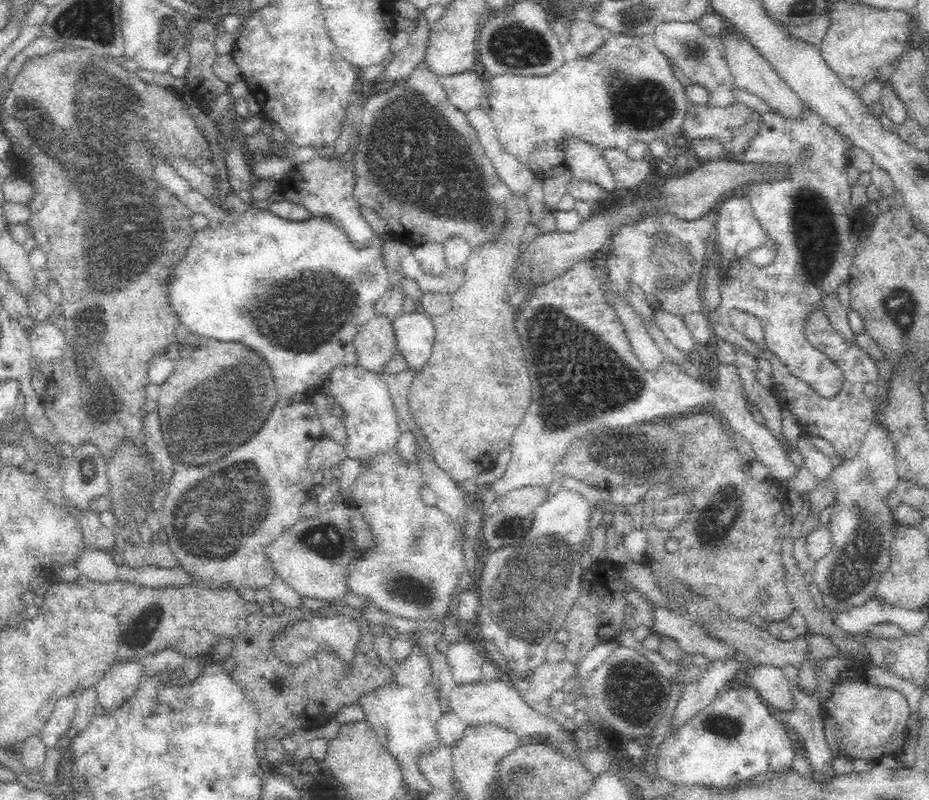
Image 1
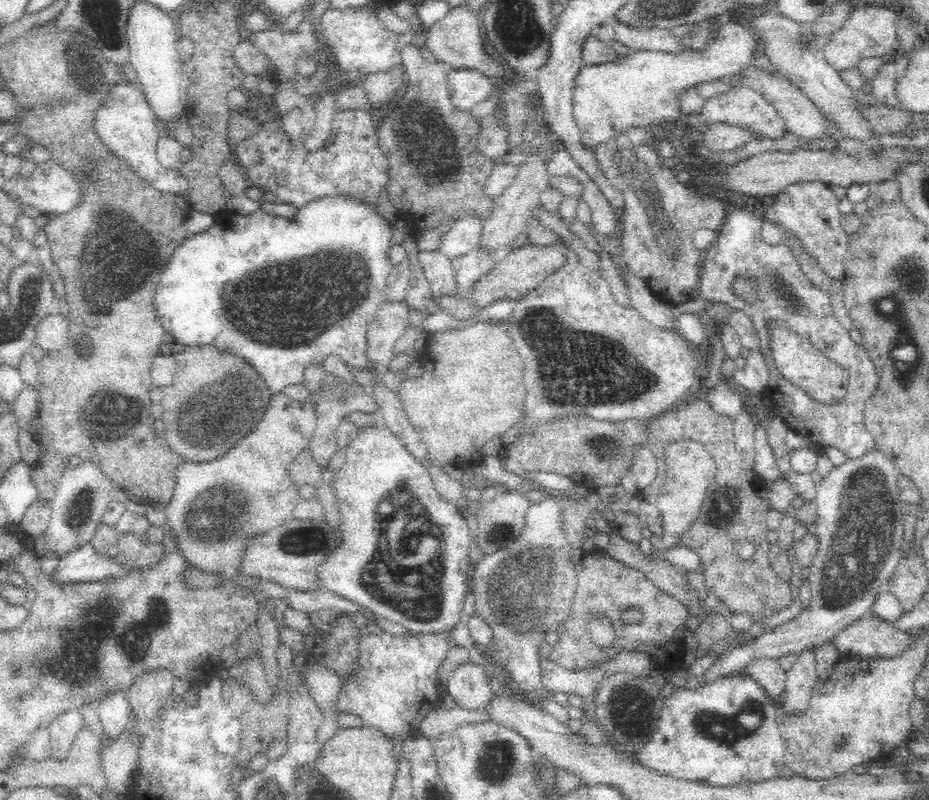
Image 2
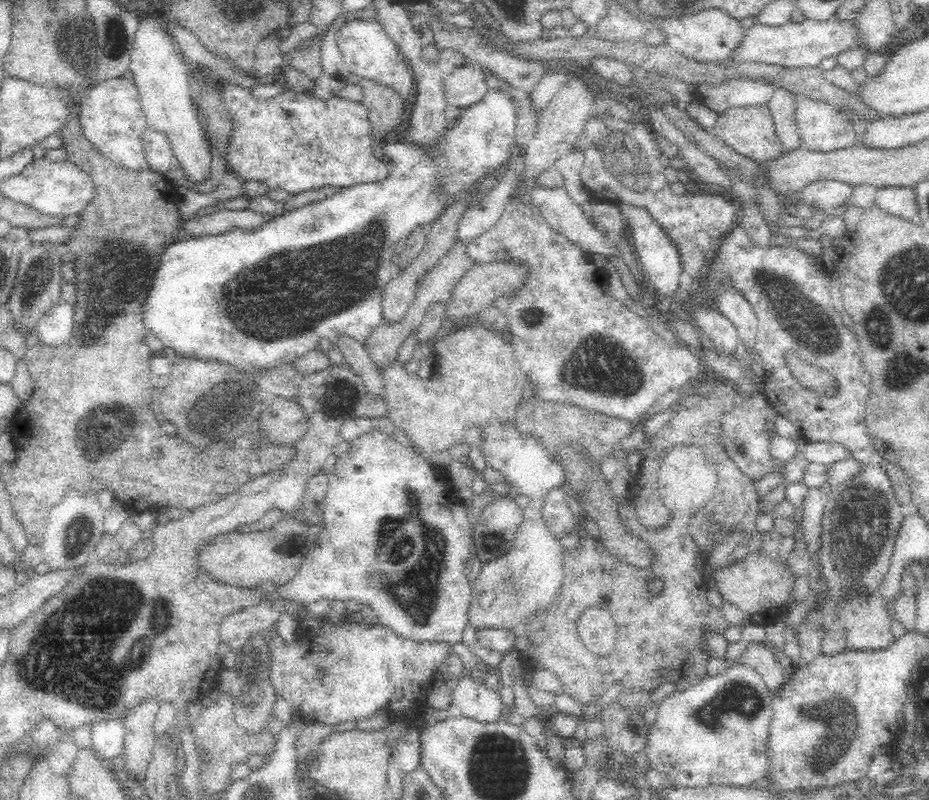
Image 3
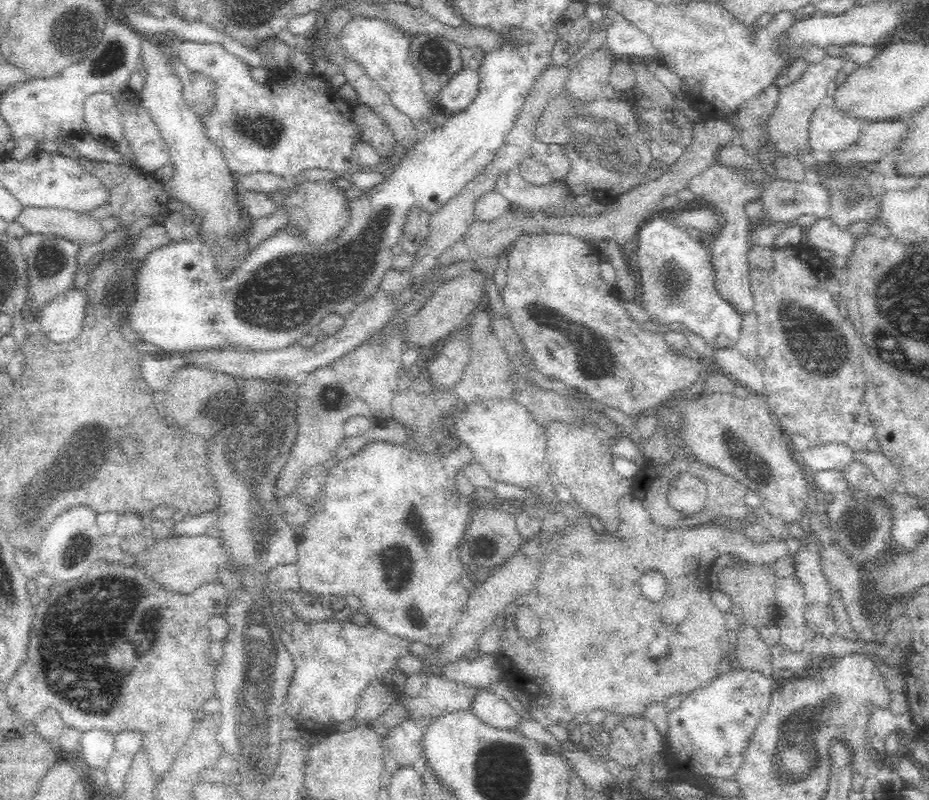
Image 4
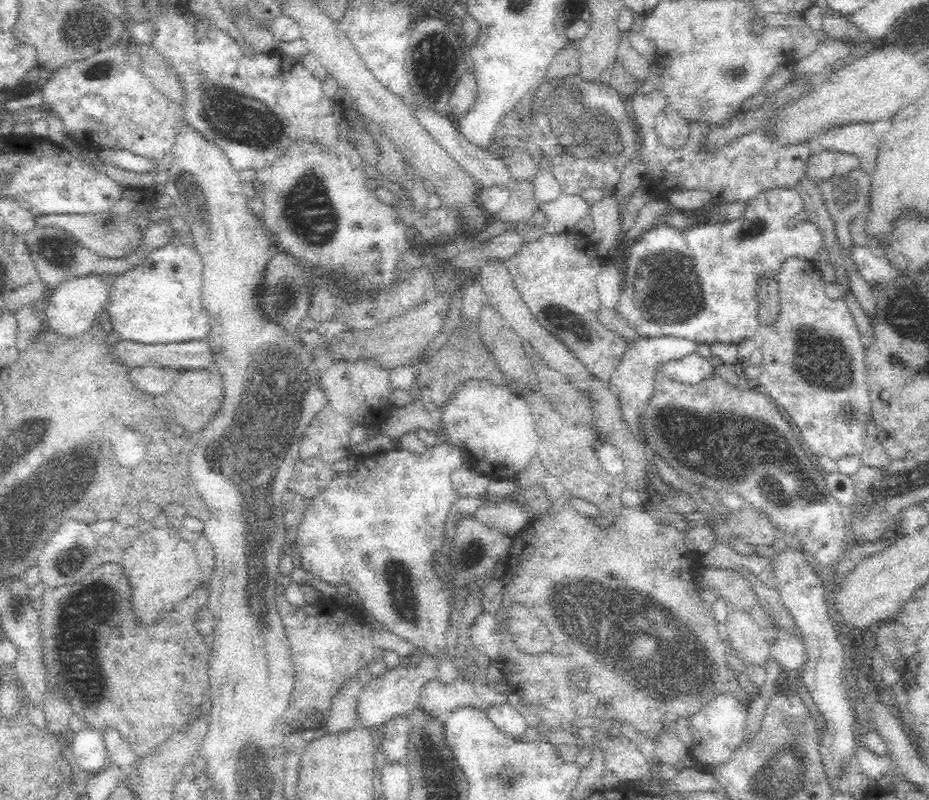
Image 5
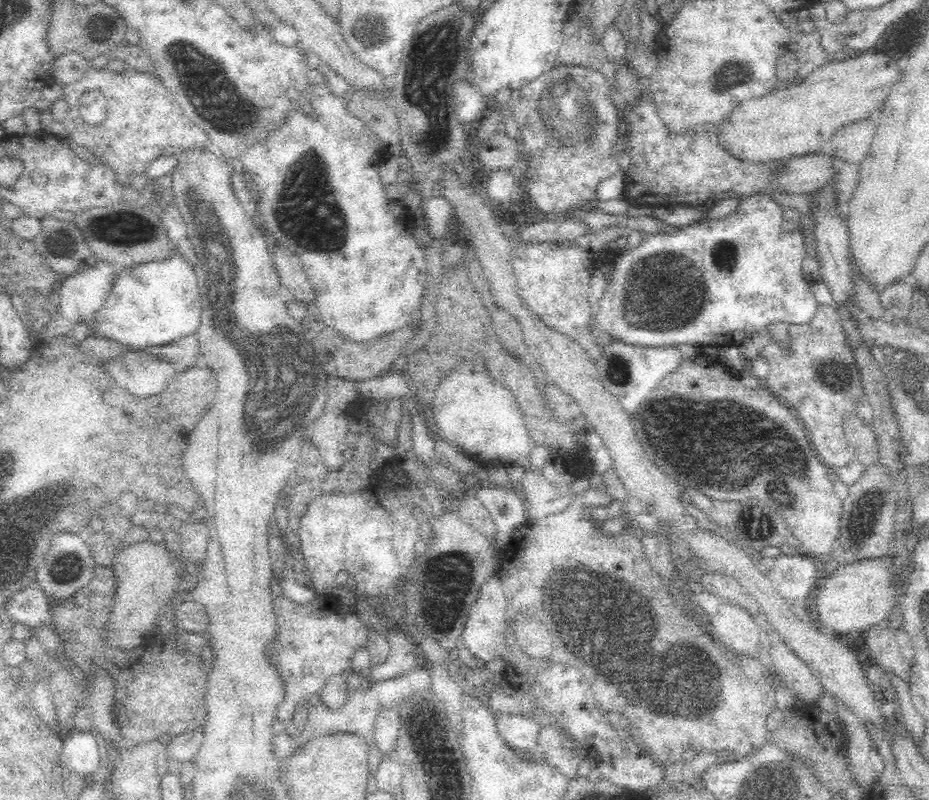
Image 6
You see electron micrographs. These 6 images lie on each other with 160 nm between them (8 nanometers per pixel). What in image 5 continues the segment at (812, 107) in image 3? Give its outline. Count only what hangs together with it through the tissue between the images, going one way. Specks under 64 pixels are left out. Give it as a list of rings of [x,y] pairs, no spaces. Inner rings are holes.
[[[848,124],[844,128],[833,128],[820,135],[818,140],[823,150],[854,156],[858,159],[859,168],[872,172],[879,140],[872,124]]]

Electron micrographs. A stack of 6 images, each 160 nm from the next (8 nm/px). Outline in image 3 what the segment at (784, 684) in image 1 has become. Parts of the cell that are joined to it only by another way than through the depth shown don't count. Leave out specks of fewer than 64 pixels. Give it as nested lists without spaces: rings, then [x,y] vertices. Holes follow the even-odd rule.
[[[750,642],[741,652],[738,662],[758,671],[770,690],[776,690],[784,682],[782,666],[776,662],[776,655],[763,642]]]

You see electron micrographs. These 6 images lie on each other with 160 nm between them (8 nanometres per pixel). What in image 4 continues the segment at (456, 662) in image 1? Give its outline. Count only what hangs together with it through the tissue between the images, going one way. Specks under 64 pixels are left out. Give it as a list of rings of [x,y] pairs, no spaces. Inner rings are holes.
[[[482,689],[470,709],[480,720],[499,729],[518,730],[522,717],[502,696],[485,689]]]

